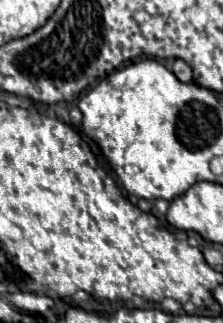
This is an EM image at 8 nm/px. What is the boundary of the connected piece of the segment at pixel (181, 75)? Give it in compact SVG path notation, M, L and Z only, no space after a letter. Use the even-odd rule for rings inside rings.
M174 59L172 61L172 71L174 71L174 75L180 81L184 81L184 83L190 83L192 81L192 69L182 59Z

